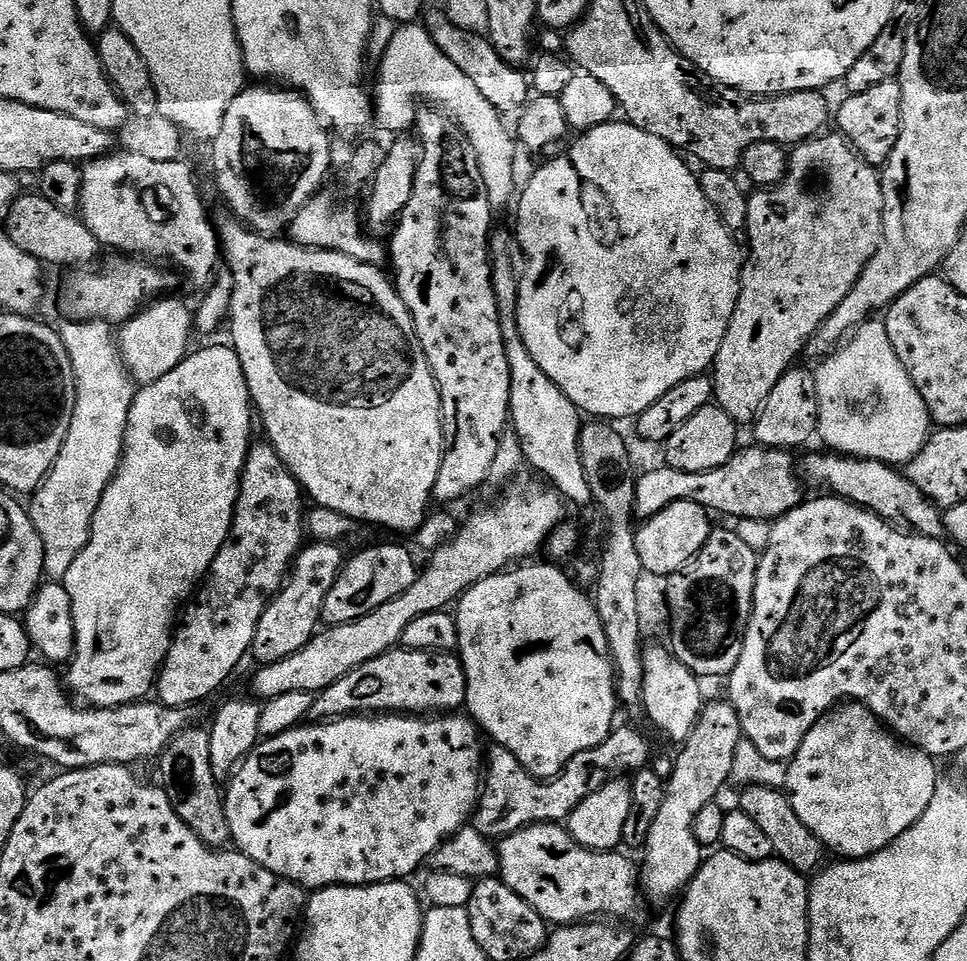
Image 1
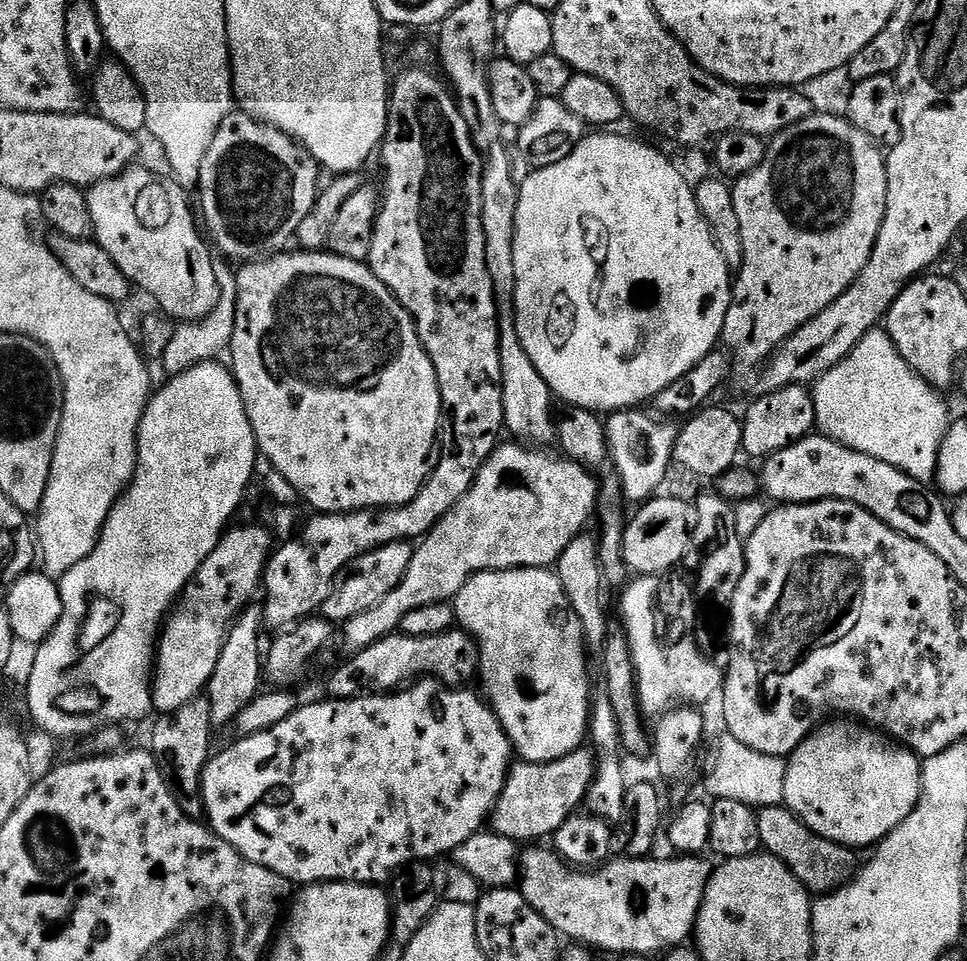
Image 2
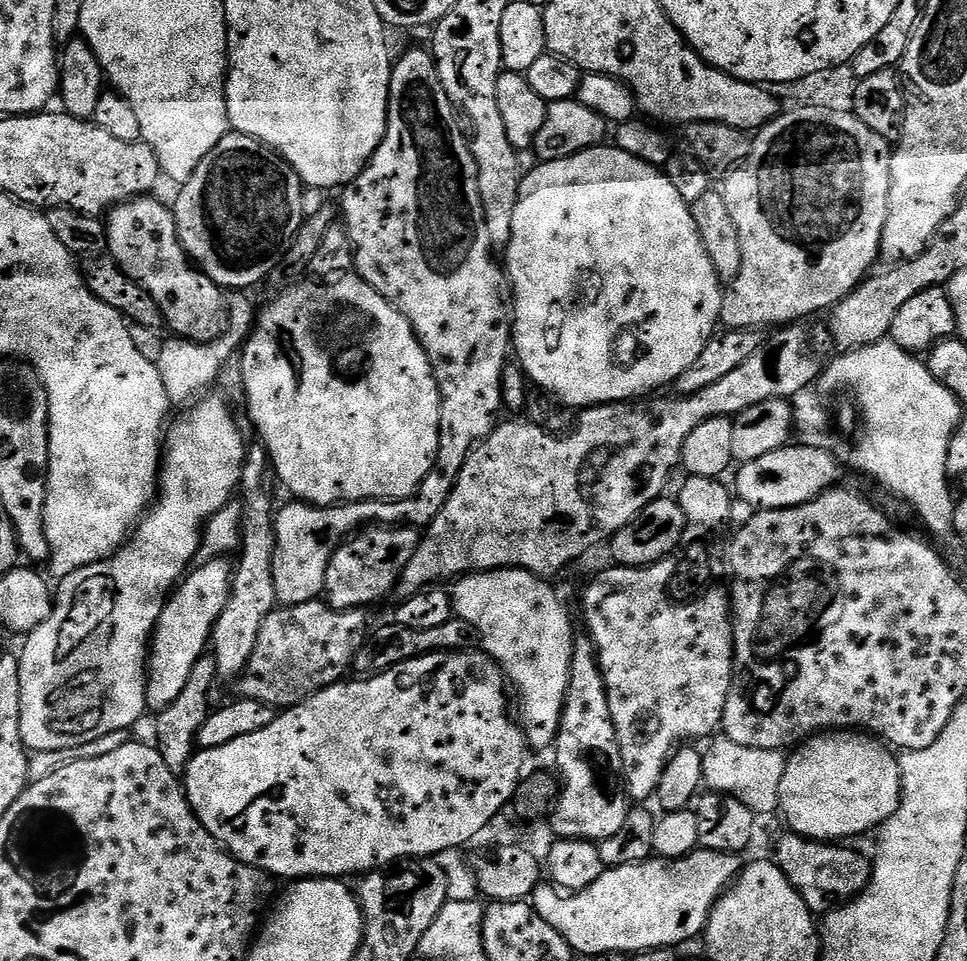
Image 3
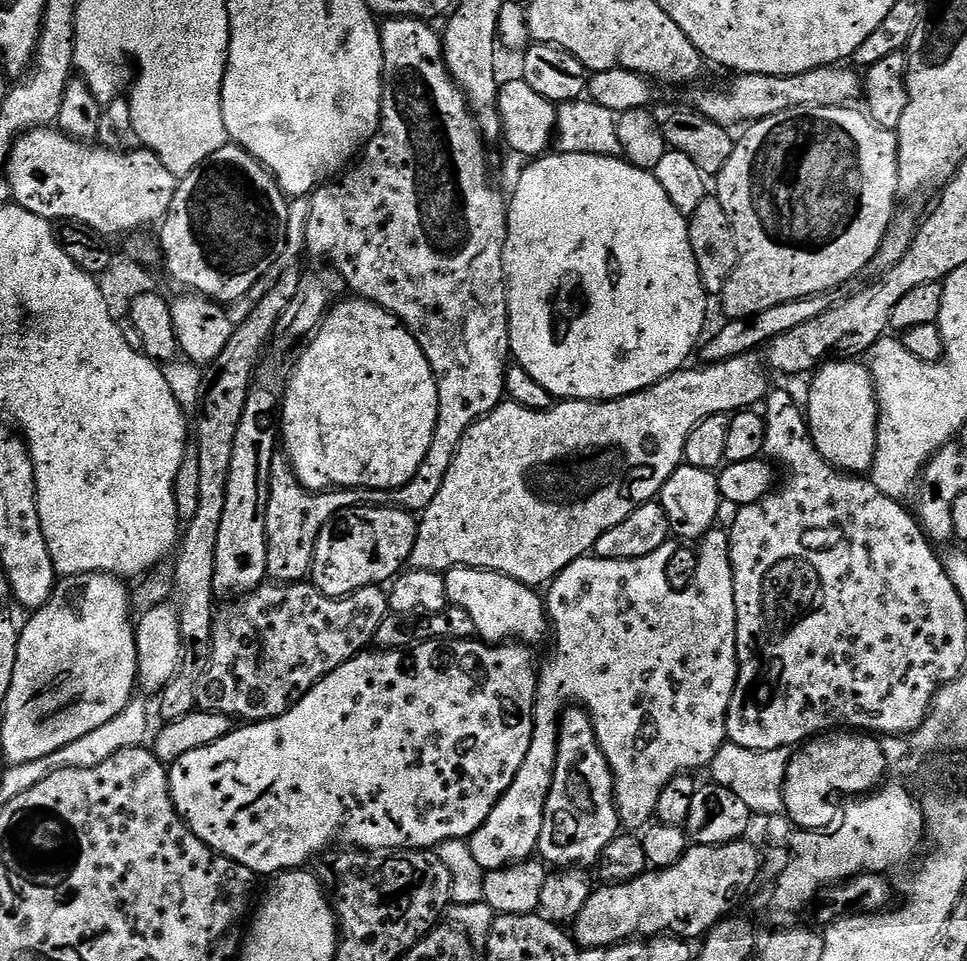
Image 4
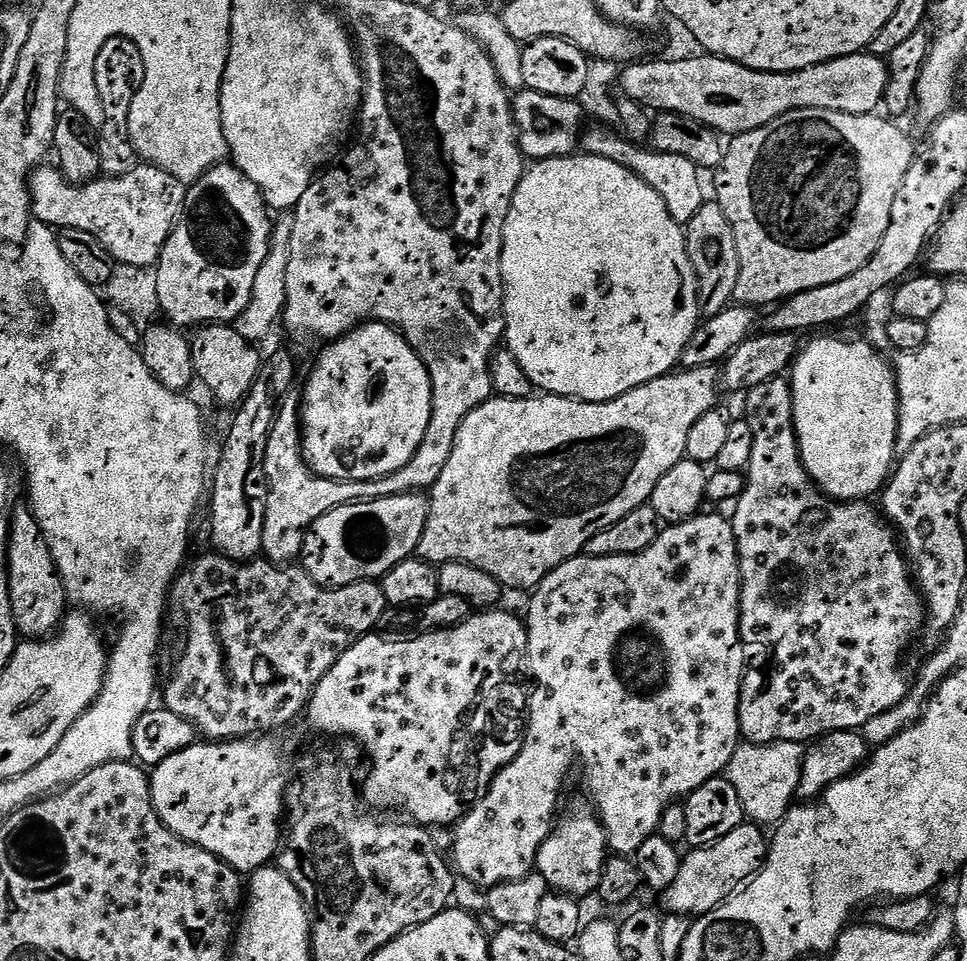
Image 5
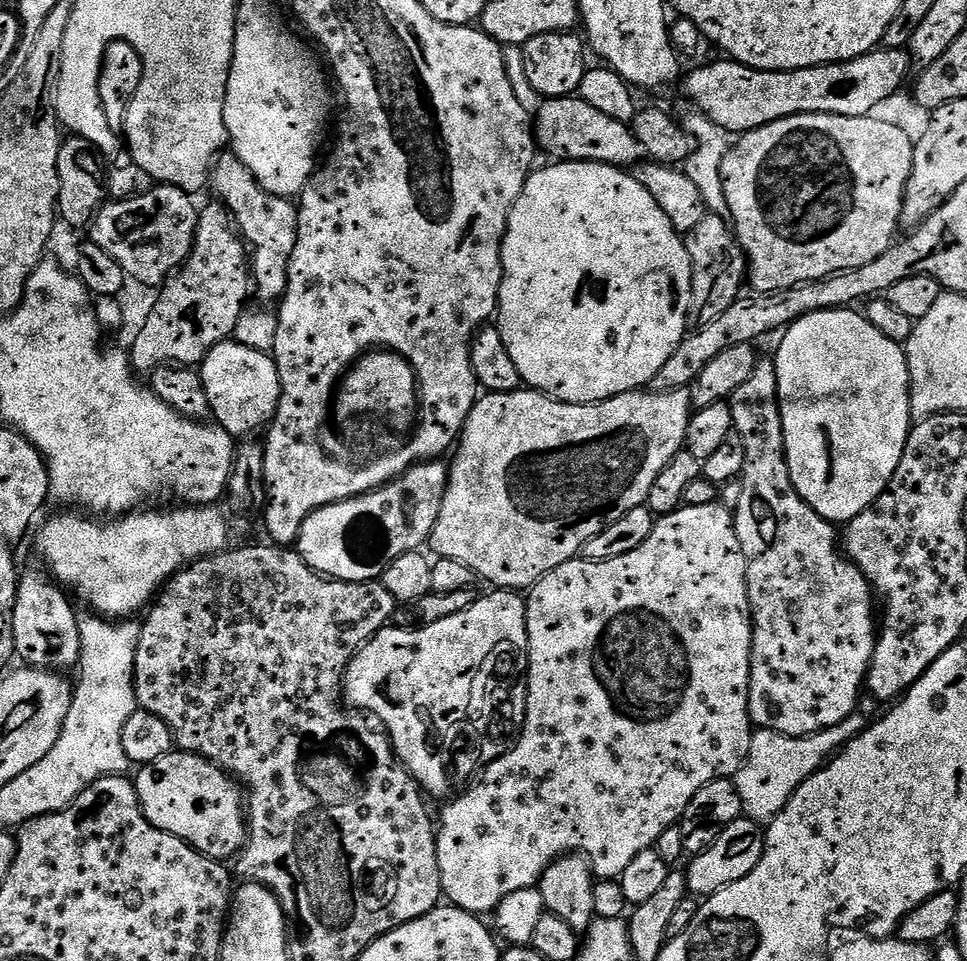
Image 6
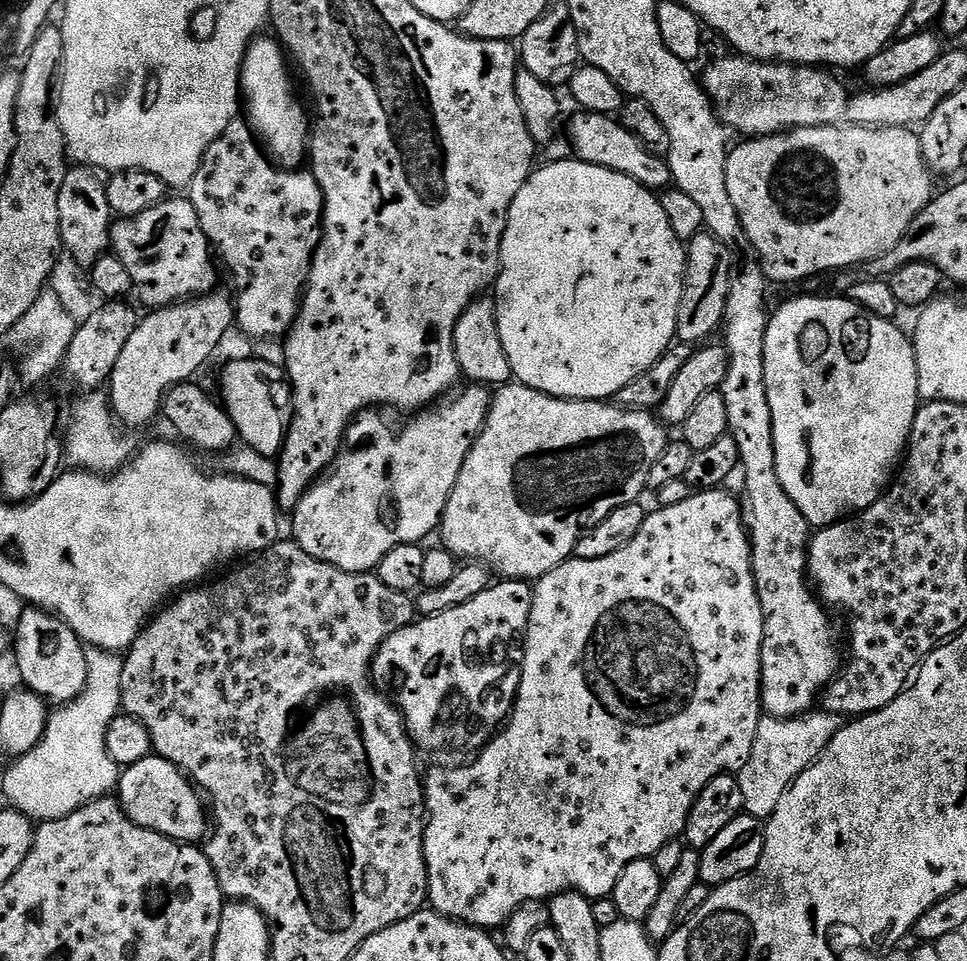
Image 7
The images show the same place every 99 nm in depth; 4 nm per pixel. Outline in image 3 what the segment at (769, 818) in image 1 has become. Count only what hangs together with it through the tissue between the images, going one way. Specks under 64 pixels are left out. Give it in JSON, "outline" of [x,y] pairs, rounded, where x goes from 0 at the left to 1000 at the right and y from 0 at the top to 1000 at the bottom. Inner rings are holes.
{"outline":[[[816,865],[802,878],[800,897],[817,914],[817,918],[829,930],[829,939],[845,954],[851,955],[872,941],[892,928],[893,923],[902,913],[903,896],[898,895],[889,887],[881,882],[873,882],[869,876],[853,876],[837,874],[835,870],[827,870],[824,866]]]}

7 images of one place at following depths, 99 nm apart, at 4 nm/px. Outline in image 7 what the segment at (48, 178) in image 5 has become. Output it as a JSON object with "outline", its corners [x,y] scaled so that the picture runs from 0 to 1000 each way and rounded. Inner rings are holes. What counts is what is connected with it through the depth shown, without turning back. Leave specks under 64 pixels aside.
{"outline":[[[172,206],[142,225],[121,228],[116,234],[115,261],[130,277],[140,307],[145,307],[153,323],[206,310],[220,303],[222,297],[221,266],[199,209],[178,207]]]}

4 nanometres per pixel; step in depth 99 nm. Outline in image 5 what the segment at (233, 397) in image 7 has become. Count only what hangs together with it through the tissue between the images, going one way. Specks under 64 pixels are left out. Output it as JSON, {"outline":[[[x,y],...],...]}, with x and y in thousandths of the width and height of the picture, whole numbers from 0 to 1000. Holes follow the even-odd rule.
{"outline":[[[240,337],[210,338],[198,351],[196,357],[203,395],[219,407],[219,412],[225,419],[247,422],[269,390],[271,370],[269,375],[268,368],[263,364],[265,362],[254,352],[250,352]]]}

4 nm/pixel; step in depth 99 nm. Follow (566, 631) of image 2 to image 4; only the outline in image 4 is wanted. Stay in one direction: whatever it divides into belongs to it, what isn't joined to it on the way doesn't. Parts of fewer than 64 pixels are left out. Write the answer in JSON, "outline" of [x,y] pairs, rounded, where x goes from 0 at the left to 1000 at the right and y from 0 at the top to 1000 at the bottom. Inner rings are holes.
{"outline":[[[466,591],[459,596],[459,605],[464,630],[486,639],[495,665],[506,670],[541,668],[551,672],[560,669],[563,661],[568,661],[564,621],[548,609],[502,591]]]}

